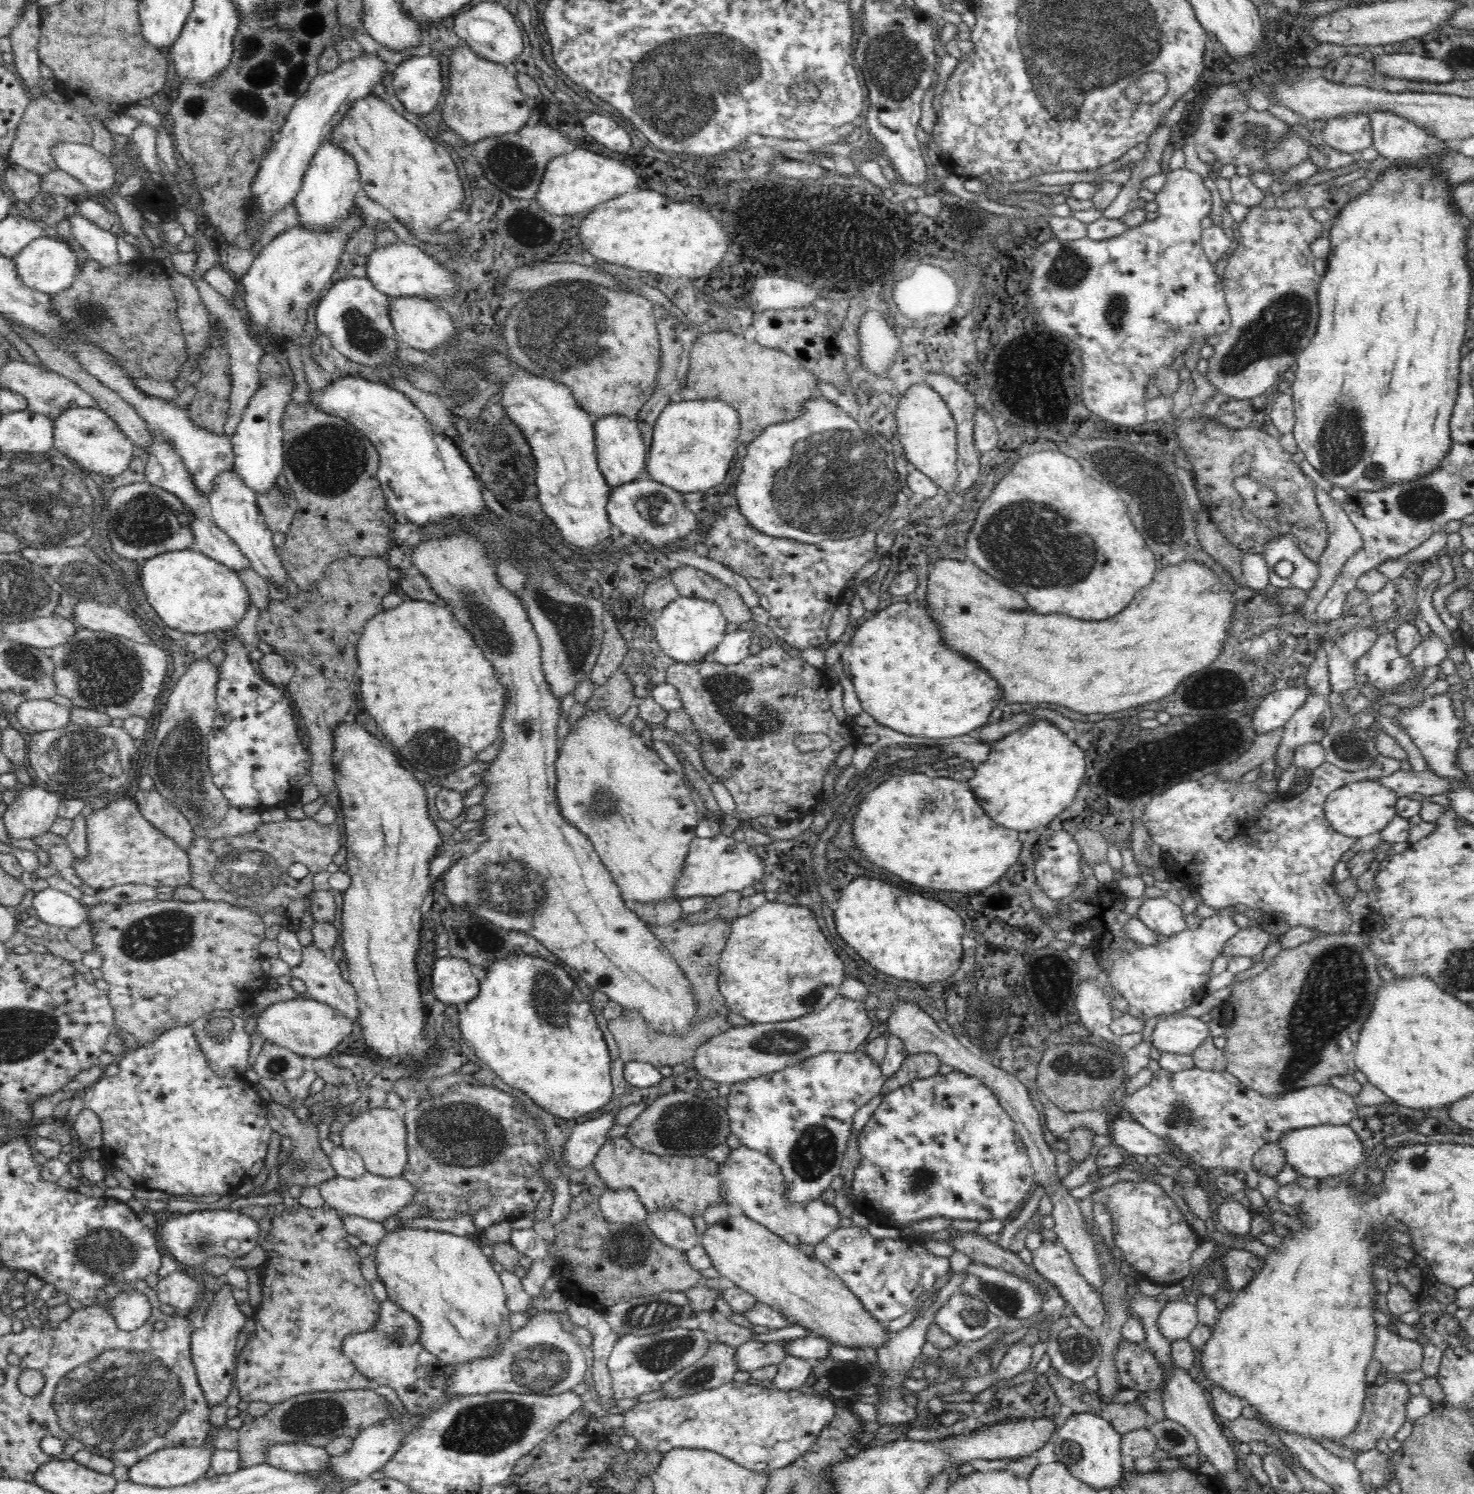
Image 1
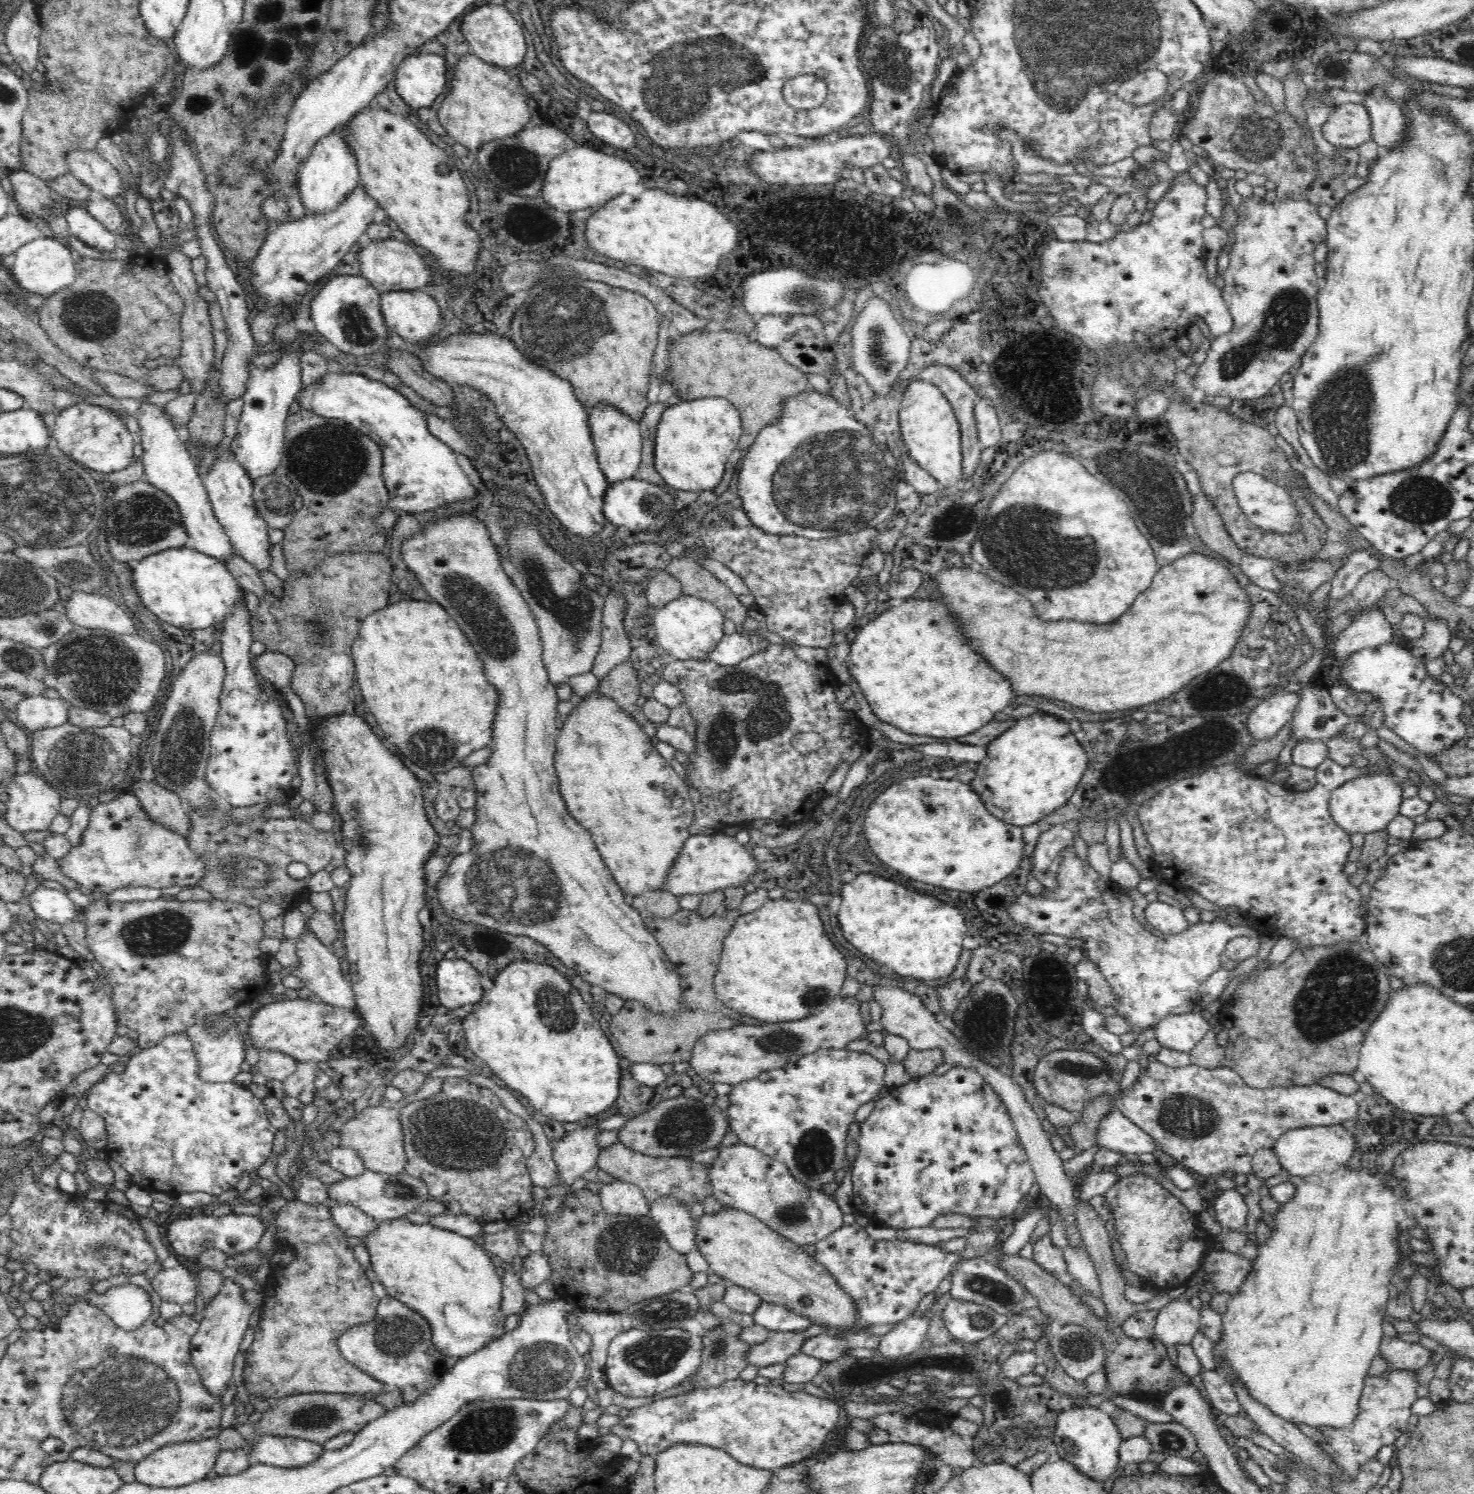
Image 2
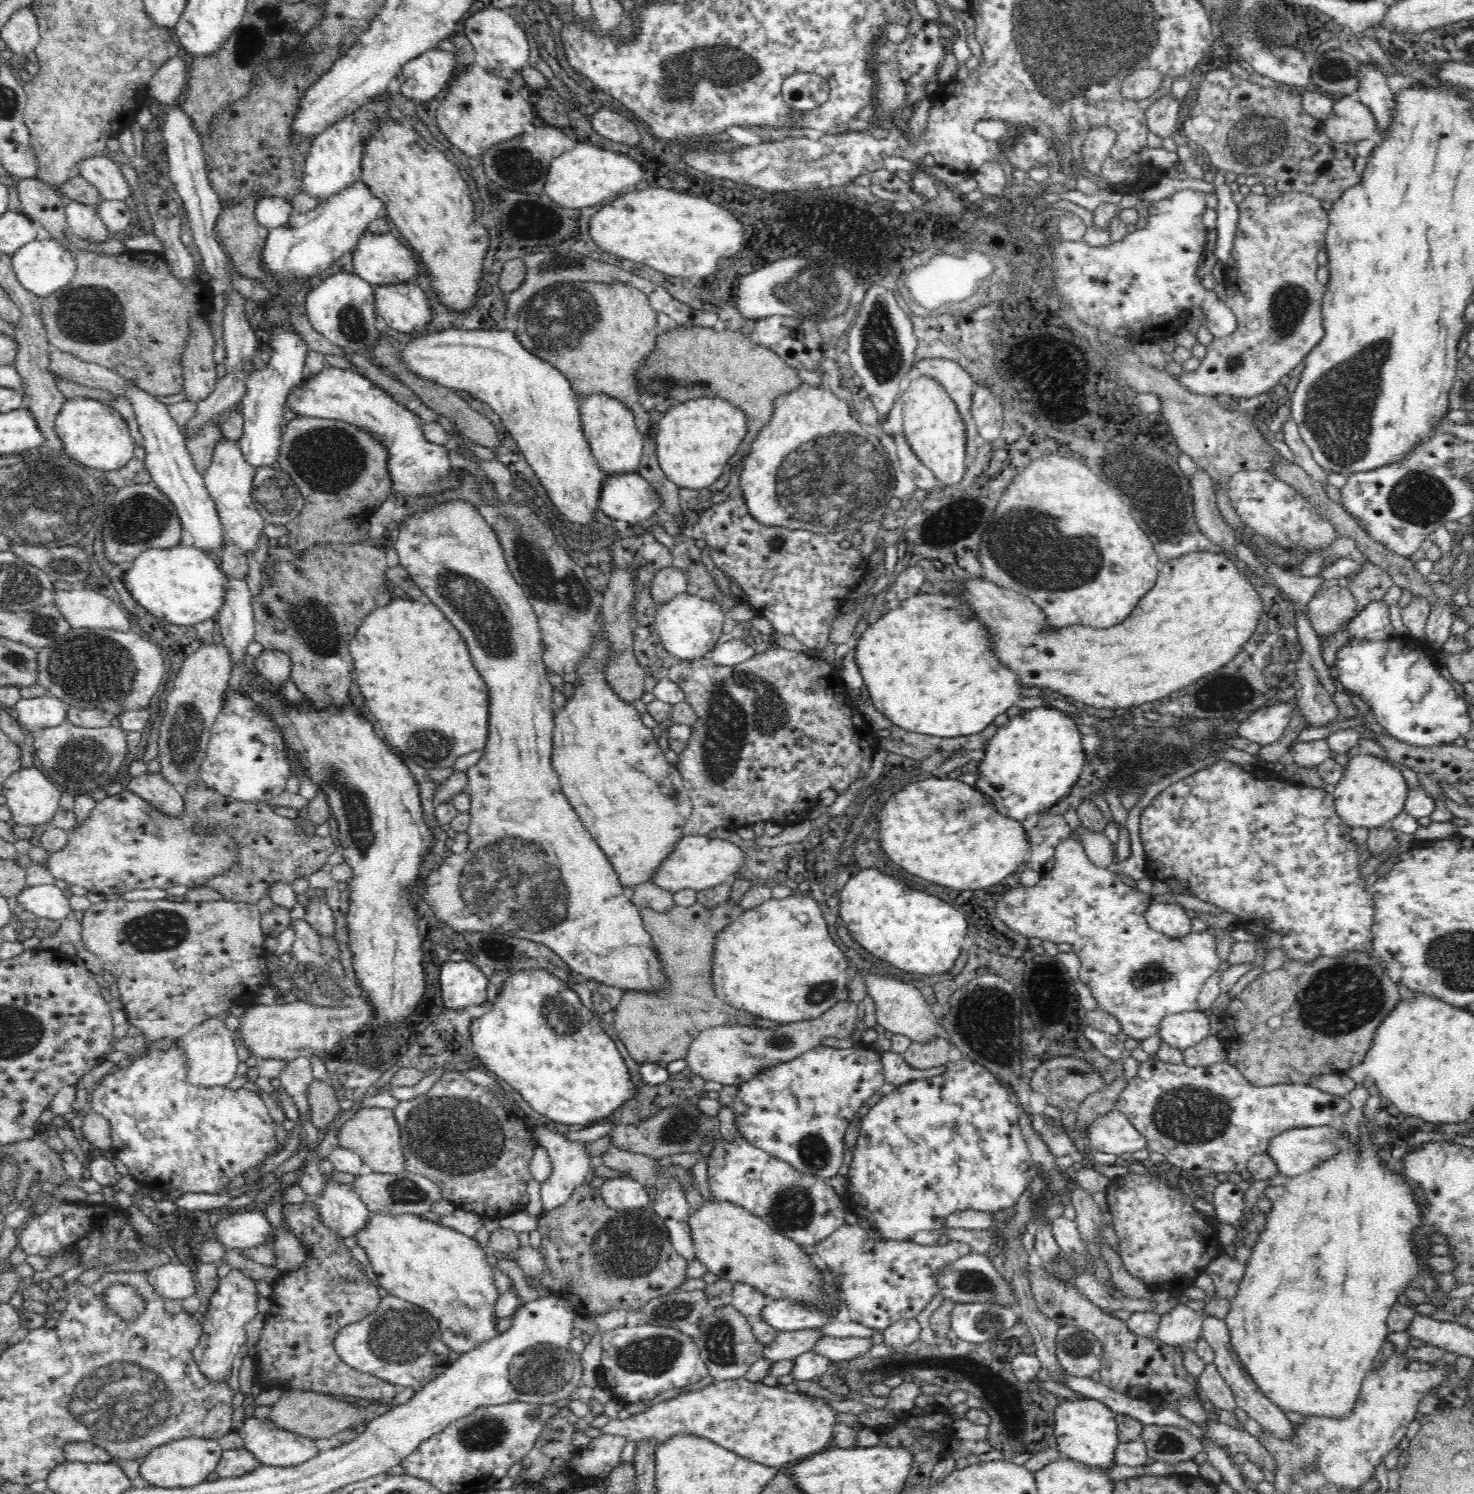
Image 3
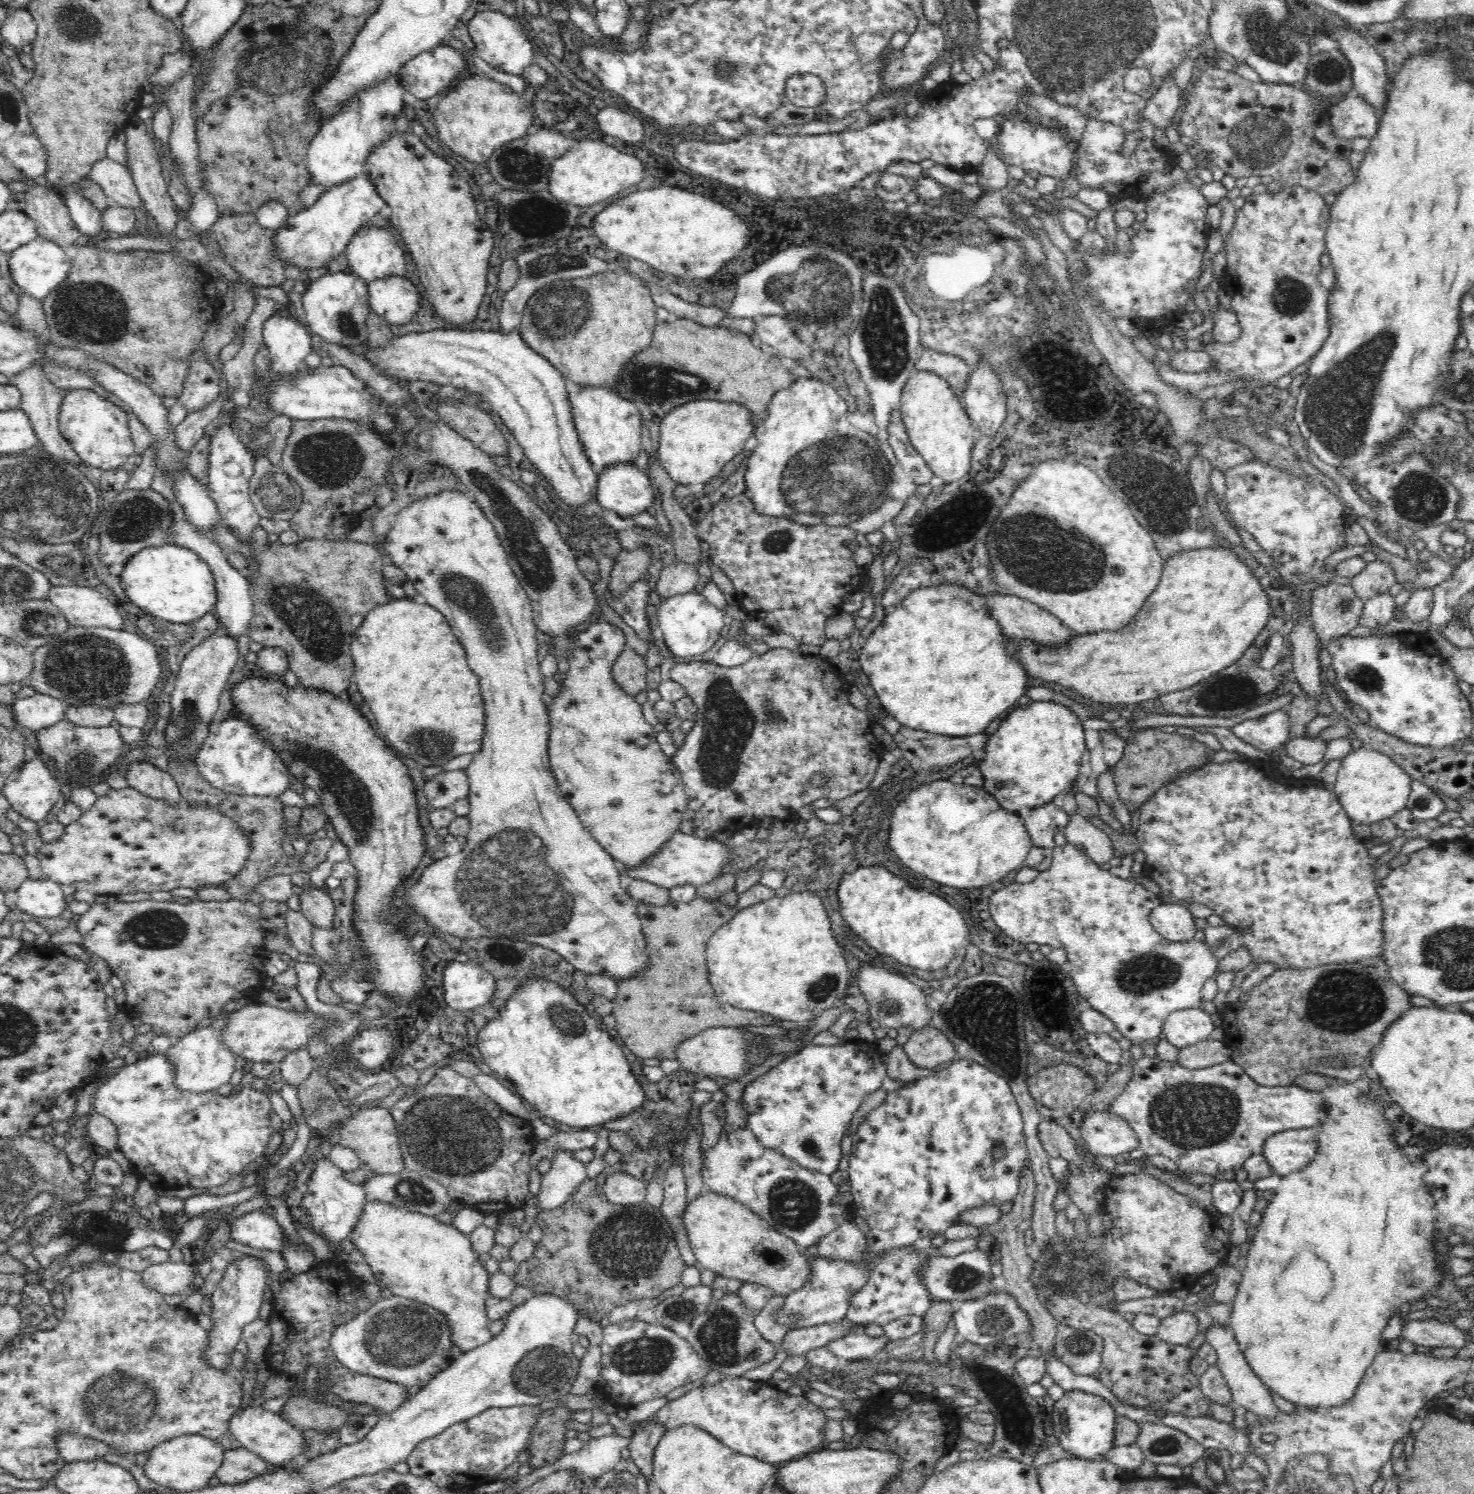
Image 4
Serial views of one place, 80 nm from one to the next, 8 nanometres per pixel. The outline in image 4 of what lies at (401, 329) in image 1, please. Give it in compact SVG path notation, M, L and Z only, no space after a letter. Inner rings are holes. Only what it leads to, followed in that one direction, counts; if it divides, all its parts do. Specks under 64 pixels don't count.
M388 276L366 283L369 305L388 325L405 326L420 310L418 288L404 276Z

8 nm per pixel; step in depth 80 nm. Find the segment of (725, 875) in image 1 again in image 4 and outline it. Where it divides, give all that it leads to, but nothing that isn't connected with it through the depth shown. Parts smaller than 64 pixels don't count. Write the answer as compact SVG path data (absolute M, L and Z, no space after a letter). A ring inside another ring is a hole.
M678 831L662 846L662 850L656 856L648 858L638 868L624 870L624 872L630 878L647 880L668 890L676 886L684 886L684 884L693 884L698 887L722 875L722 866L726 866L730 858L732 858L731 848L725 843L711 837L698 838Z

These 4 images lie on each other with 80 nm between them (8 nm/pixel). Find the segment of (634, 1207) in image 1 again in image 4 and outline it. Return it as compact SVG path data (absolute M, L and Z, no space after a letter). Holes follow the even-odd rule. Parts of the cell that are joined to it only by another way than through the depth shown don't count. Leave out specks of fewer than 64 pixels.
M615 1172L607 1176L603 1193L615 1205L632 1206L646 1198L646 1184L628 1173Z

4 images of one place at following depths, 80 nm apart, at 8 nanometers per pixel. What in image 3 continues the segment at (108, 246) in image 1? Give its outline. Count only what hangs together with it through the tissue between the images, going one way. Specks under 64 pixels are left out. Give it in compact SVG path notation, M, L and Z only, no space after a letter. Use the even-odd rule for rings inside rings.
M71 200L65 205L65 218L70 232L78 235L82 240L104 244L106 240L115 236L109 232L93 205Z

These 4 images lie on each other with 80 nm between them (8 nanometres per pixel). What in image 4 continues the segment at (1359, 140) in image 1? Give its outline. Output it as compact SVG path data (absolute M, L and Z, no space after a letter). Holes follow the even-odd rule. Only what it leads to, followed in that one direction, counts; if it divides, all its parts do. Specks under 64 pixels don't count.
M1341 97L1331 102L1328 113L1330 130L1337 138L1374 138L1378 133L1378 111L1360 97Z

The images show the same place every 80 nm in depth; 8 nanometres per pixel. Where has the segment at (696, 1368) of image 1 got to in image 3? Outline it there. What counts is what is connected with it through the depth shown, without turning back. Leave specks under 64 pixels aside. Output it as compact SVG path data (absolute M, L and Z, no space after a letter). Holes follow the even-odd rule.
M726 1299L726 1304L711 1314L702 1318L699 1332L692 1339L700 1349L701 1359L708 1369L712 1382L720 1380L742 1378L748 1372L753 1362L762 1359L765 1344L760 1343L752 1333L750 1318L744 1316L737 1308Z

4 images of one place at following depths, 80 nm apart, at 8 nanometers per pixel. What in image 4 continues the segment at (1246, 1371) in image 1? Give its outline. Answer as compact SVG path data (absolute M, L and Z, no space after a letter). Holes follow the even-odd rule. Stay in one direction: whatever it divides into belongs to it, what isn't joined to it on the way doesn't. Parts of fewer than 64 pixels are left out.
M1340 1079L1332 1087L1316 1092L1323 1099L1321 1116L1326 1109L1328 1112L1322 1117L1322 1124L1312 1127L1316 1135L1314 1160L1310 1160L1306 1168L1283 1176L1275 1189L1274 1198L1268 1202L1262 1214L1261 1223L1256 1228L1246 1261L1243 1262L1242 1280L1240 1280L1235 1300L1232 1302L1233 1309L1229 1316L1228 1326L1233 1329L1235 1339L1248 1364L1269 1390L1276 1392L1284 1400L1304 1408L1332 1408L1332 1406L1346 1404L1354 1396L1367 1368L1372 1364L1376 1354L1384 1348L1382 1334L1391 1316L1396 1311L1404 1309L1416 1298L1436 1302L1430 1294L1442 1282L1442 1275L1449 1275L1441 1268L1441 1263L1438 1264L1436 1260L1438 1256L1434 1247L1434 1239L1439 1229L1447 1228L1447 1225L1445 1218L1435 1207L1436 1201L1432 1188L1427 1184L1426 1179L1419 1178L1414 1165L1410 1164L1406 1156L1402 1156L1400 1150L1392 1144L1393 1124L1382 1116L1385 1108L1376 1106L1372 1094L1362 1096L1351 1082Z

